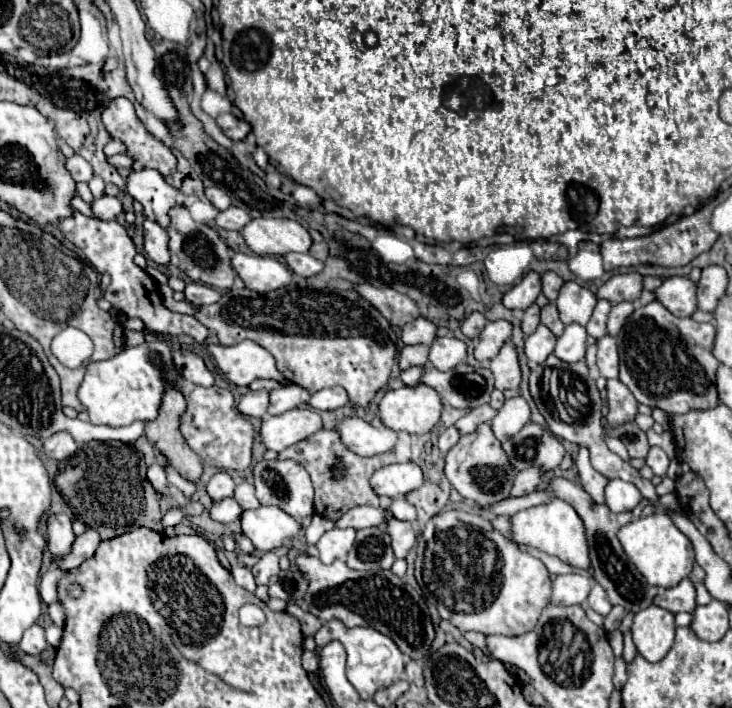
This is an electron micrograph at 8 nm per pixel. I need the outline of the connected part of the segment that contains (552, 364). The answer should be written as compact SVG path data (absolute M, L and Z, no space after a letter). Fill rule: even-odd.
M550 355L542 365L532 365L530 369L532 369L532 373L530 373L530 395L532 395L538 411L546 419L548 429L564 441L570 441L570 443L576 443L576 445L586 445L590 449L590 461L592 461L592 467L596 471L600 471L606 479L624 479L624 481L634 483L640 489L640 493L644 495L644 499L648 499L652 505L656 505L656 509L660 509L662 505L656 503L658 495L654 491L654 485L648 479L640 477L640 473L634 467L630 467L630 463L622 461L616 453L612 453L606 447L606 443L602 439L604 429L602 429L602 423L600 423L602 401L600 401L600 393L596 389L596 383L590 379L586 363L584 361L564 363L564 361L556 359L554 355ZM562 385L564 385L564 405L560 401Z

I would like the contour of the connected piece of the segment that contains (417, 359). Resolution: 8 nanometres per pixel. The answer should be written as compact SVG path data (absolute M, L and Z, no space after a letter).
M406 345L398 353L398 365L400 369L408 369L412 365L424 365L428 361L428 345Z

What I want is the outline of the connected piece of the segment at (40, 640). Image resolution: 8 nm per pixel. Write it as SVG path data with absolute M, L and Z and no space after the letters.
M32 625L30 629L26 629L18 647L20 647L20 651L24 651L28 655L40 655L48 647L46 637L44 637L44 629L40 625Z

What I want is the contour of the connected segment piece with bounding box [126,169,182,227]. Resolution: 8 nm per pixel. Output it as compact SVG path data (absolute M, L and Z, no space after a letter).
M132 169L126 177L126 191L144 207L144 215L162 227L170 223L168 209L182 203L182 193L172 189L164 177L152 169Z

